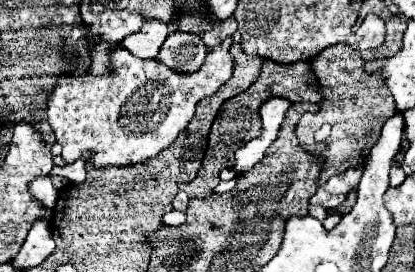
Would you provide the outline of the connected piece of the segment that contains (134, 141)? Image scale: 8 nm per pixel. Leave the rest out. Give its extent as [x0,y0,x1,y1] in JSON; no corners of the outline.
[47,36,235,168]

